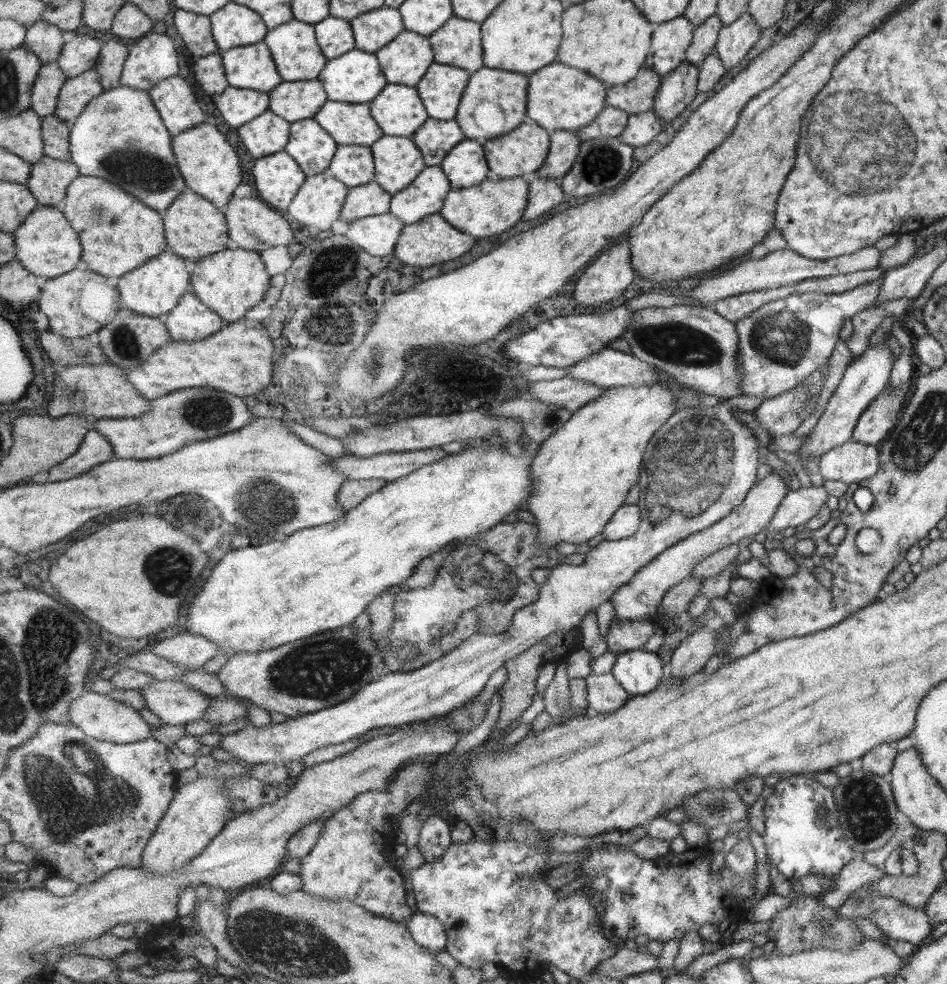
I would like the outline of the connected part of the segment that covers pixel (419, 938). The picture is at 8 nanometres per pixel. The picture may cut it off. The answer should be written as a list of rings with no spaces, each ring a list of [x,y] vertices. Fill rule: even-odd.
[[[418,911],[408,926],[411,928],[413,938],[421,946],[438,953],[448,947],[447,928],[438,917]]]

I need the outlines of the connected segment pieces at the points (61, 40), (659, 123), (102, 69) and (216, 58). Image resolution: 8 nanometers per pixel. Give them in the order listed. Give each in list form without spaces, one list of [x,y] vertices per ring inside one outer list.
[[[44,18],[28,30],[26,48],[39,54],[44,64],[59,61],[66,45],[66,31]]]
[[[655,110],[631,115],[630,124],[621,138],[635,147],[648,146],[652,140],[657,140],[665,125],[666,120]]]
[[[105,37],[105,47],[99,58],[98,72],[106,90],[123,85],[123,77],[131,53],[130,43],[121,39]]]
[[[222,52],[197,58],[194,71],[196,78],[202,82],[204,90],[208,94],[216,94],[216,98],[223,95],[226,89],[231,88]]]

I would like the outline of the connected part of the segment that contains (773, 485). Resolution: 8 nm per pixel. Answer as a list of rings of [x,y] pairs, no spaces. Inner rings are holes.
[[[773,470],[772,474],[766,476],[755,489],[748,492],[747,499],[734,512],[702,533],[693,534],[690,538],[679,542],[673,549],[663,553],[657,561],[652,562],[647,568],[643,568],[635,576],[634,581],[619,588],[611,599],[616,609],[615,619],[620,619],[620,621],[657,619],[668,591],[690,579],[696,566],[704,561],[704,558],[711,557],[712,554],[719,552],[726,546],[738,544],[741,538],[748,538],[748,536],[755,536],[758,532],[764,532],[772,515],[776,514],[778,505],[781,504],[787,492],[790,492],[788,485],[790,482],[786,475],[778,470]]]

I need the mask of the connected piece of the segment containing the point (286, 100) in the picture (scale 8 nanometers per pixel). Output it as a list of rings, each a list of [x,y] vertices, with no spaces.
[[[318,79],[284,81],[271,93],[271,110],[290,122],[316,118],[329,101],[324,83]]]

